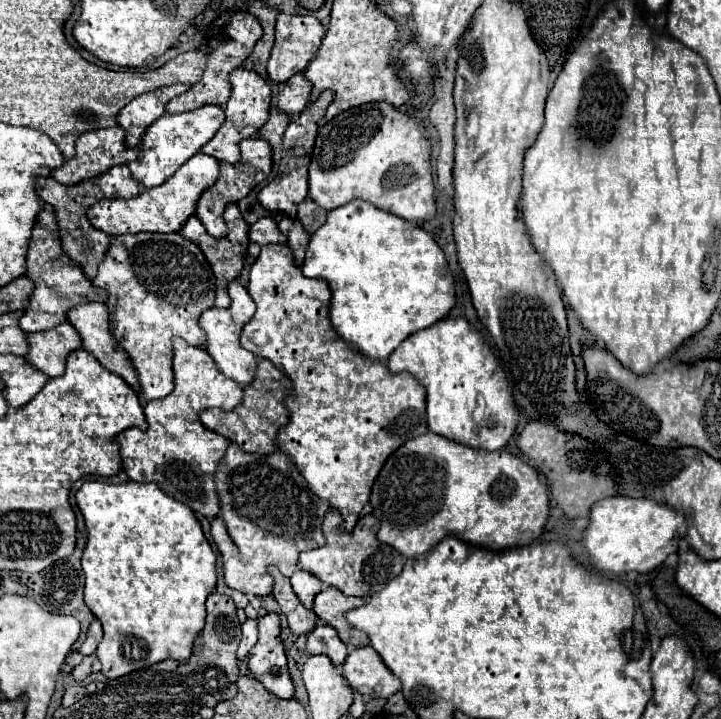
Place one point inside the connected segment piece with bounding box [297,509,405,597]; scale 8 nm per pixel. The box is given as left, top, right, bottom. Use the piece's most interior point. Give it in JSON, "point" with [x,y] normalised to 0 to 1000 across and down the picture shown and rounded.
{"point":[494,783]}

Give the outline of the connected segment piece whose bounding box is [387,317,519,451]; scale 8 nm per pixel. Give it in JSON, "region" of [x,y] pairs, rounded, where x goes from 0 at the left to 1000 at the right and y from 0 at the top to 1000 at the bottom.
{"region":[[[639,441],[634,444],[614,444],[606,446],[601,455],[578,460],[567,466],[537,499],[537,510],[542,519],[564,516],[576,524],[581,535],[592,544],[592,597],[639,619],[670,624],[670,627],[687,627],[703,619],[709,611],[714,591],[717,591],[717,566],[709,555],[709,541],[700,527],[698,513],[692,510],[687,494],[673,480],[670,469]]]}

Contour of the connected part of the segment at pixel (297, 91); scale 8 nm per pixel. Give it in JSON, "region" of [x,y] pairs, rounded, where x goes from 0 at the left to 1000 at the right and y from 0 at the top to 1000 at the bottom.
{"region":[[[417,102],[406,104],[387,127],[384,135],[387,154],[412,163],[415,154],[420,154],[420,149],[429,143],[429,129],[431,129],[431,115],[426,115],[426,110],[420,110]]]}

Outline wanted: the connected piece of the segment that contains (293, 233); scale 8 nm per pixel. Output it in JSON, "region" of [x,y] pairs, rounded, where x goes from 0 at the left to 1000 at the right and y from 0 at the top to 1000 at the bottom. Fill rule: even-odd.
{"region":[[[404,305],[406,307],[405,316],[398,324],[398,344],[406,349],[406,357],[409,357],[409,369],[417,371],[420,369],[420,355],[423,355],[423,344],[426,344],[426,335],[429,335],[429,327],[420,321],[417,310],[412,305]]]}

